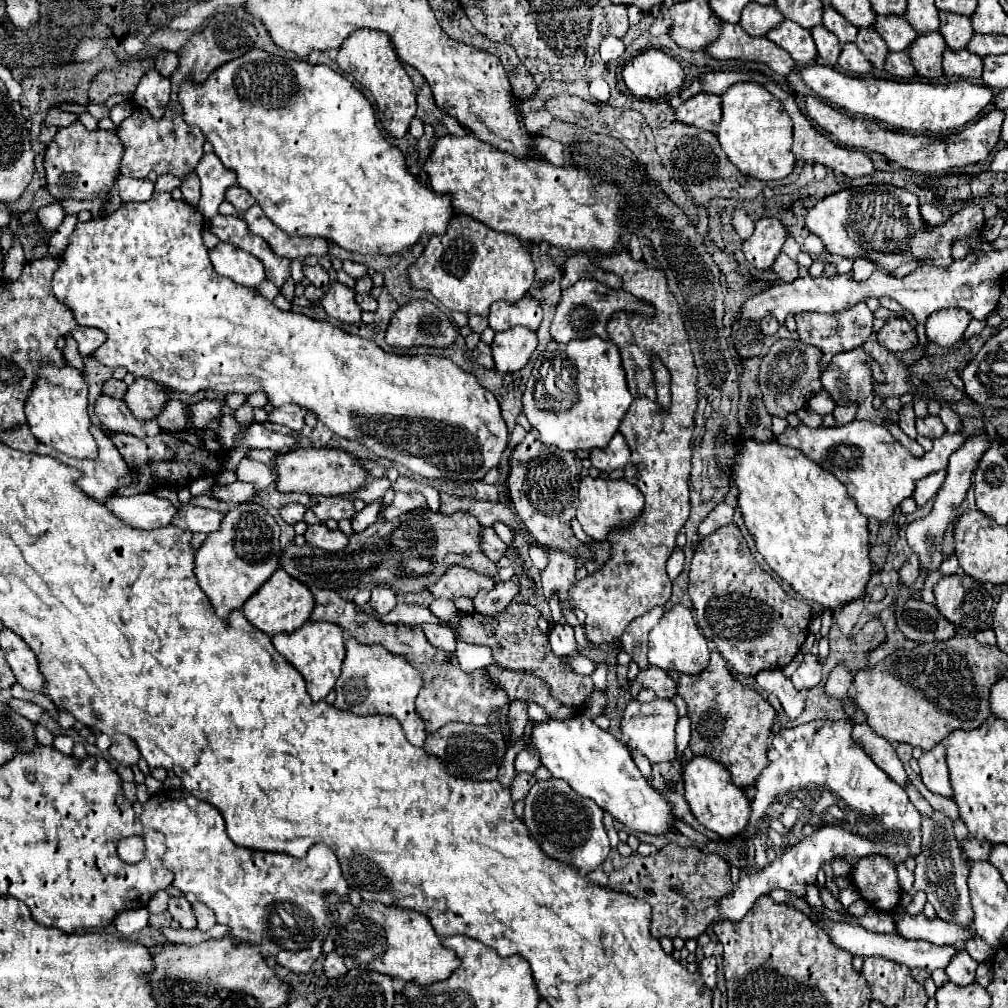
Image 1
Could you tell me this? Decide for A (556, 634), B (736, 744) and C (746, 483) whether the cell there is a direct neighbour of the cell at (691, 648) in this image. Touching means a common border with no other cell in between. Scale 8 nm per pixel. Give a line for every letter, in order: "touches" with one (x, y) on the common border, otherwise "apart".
A: apart
B: touches (693, 673)
C: apart

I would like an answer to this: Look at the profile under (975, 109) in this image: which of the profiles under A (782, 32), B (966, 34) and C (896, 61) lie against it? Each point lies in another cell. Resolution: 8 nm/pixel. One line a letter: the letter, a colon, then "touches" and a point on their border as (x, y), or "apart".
A: touches (809, 64)
B: apart
C: touches (899, 79)

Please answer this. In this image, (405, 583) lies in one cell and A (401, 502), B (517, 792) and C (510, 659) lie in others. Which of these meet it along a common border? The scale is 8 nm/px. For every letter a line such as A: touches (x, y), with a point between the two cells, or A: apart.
A: touches (405, 513)
B: apart
C: apart

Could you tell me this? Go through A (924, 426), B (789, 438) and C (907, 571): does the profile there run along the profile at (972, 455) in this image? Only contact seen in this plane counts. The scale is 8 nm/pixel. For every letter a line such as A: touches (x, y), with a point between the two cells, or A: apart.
A: apart
B: touches (955, 451)
C: touches (918, 560)

